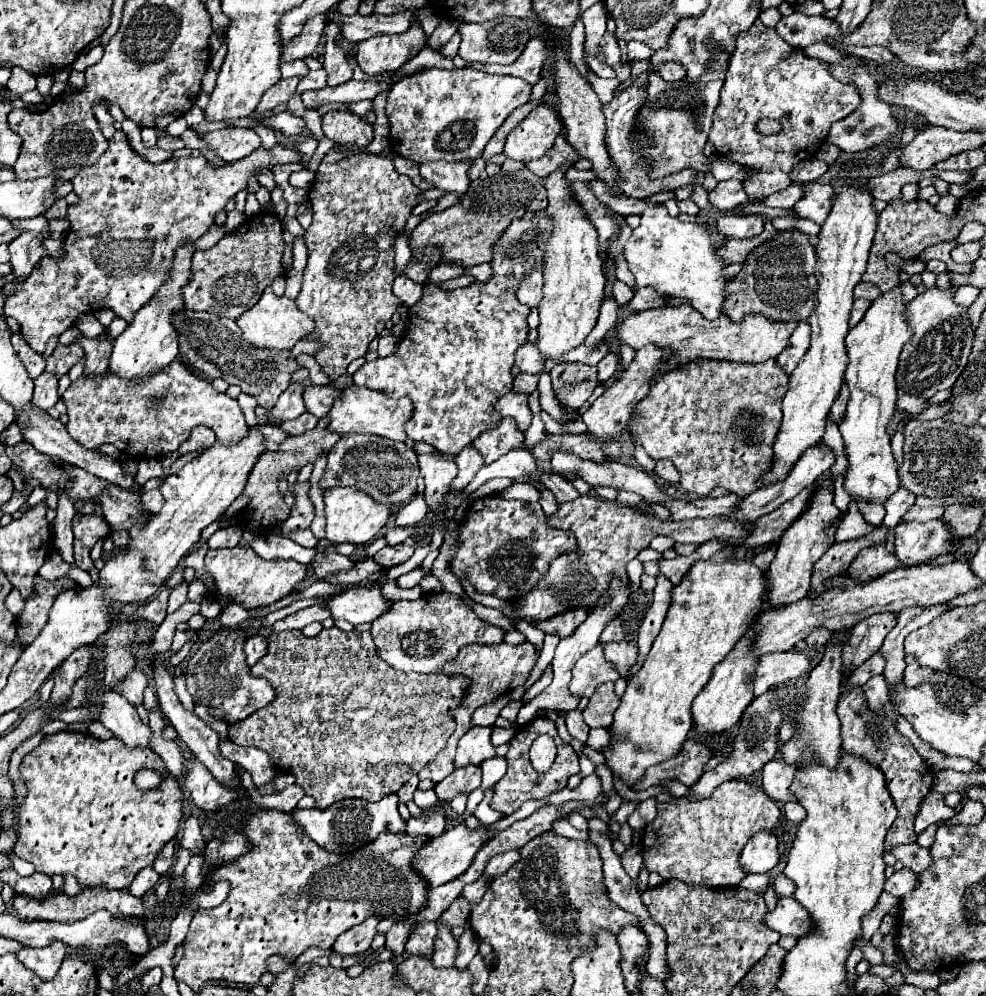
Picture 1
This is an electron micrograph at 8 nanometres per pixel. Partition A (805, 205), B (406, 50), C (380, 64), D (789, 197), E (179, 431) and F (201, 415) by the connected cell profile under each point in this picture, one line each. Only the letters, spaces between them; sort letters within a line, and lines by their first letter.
A
B C
D
E F

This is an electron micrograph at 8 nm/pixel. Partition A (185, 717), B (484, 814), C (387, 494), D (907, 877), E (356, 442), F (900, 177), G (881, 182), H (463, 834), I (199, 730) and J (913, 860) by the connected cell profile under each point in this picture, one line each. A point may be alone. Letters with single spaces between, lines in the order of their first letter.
A I
B
C E
D
F G
H
J

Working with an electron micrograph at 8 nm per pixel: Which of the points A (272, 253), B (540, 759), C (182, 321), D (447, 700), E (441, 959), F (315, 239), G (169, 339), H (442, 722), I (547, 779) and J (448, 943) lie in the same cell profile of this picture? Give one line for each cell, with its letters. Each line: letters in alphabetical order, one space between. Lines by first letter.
A
B
C
D H
E J
F
G
I

